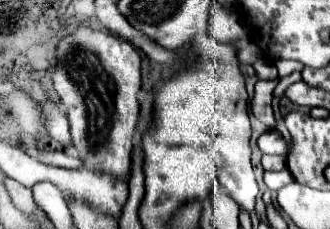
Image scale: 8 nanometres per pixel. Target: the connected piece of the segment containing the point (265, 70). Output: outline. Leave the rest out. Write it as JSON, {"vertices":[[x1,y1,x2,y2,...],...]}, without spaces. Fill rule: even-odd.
{"vertices":[[258,59,258,61,254,63,254,71,256,71,256,75,258,75,260,79,278,79,276,67,270,65,270,63,266,63,264,59]]}

